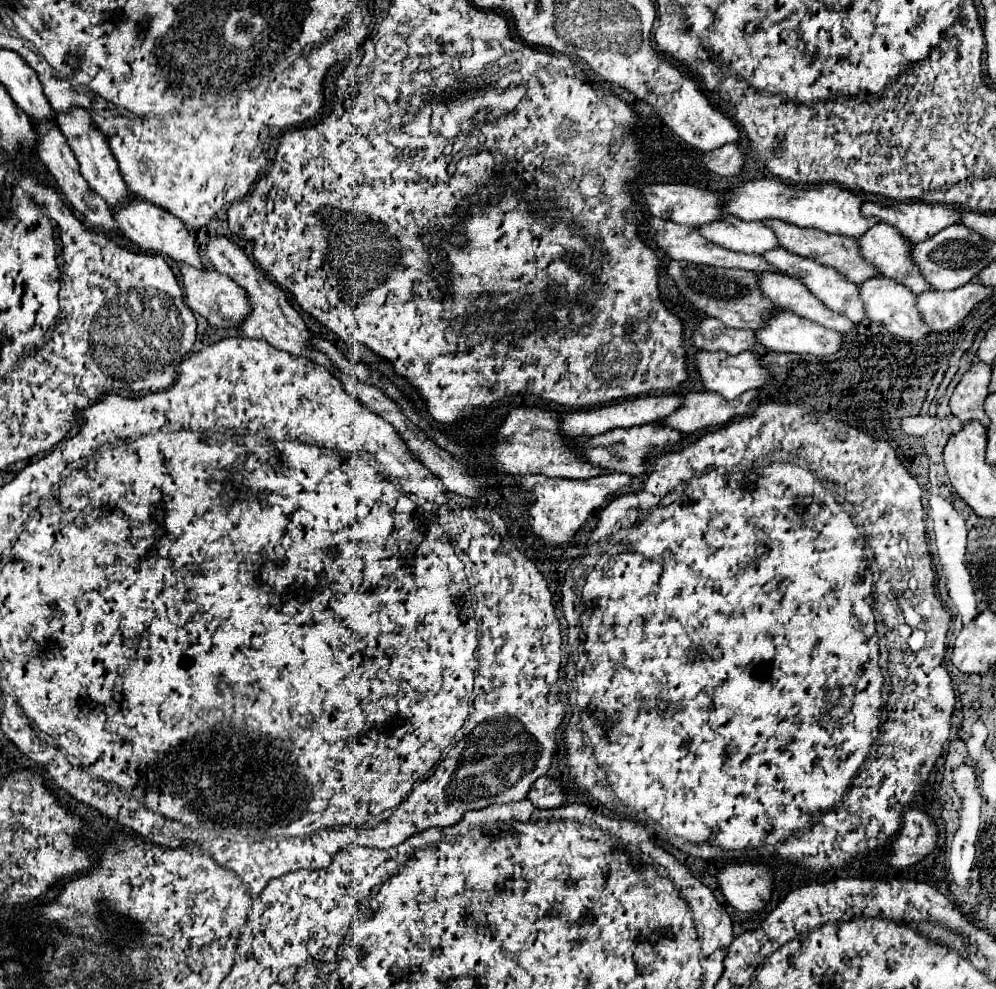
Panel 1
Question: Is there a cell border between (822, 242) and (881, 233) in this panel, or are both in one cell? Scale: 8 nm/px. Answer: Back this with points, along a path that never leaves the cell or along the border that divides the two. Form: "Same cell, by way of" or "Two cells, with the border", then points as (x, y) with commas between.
Two cells, with the border (856, 238), (857, 248), (860, 252), (861, 258), (864, 258), (864, 261), (866, 263), (869, 263), (869, 266), (875, 267), (878, 275)

